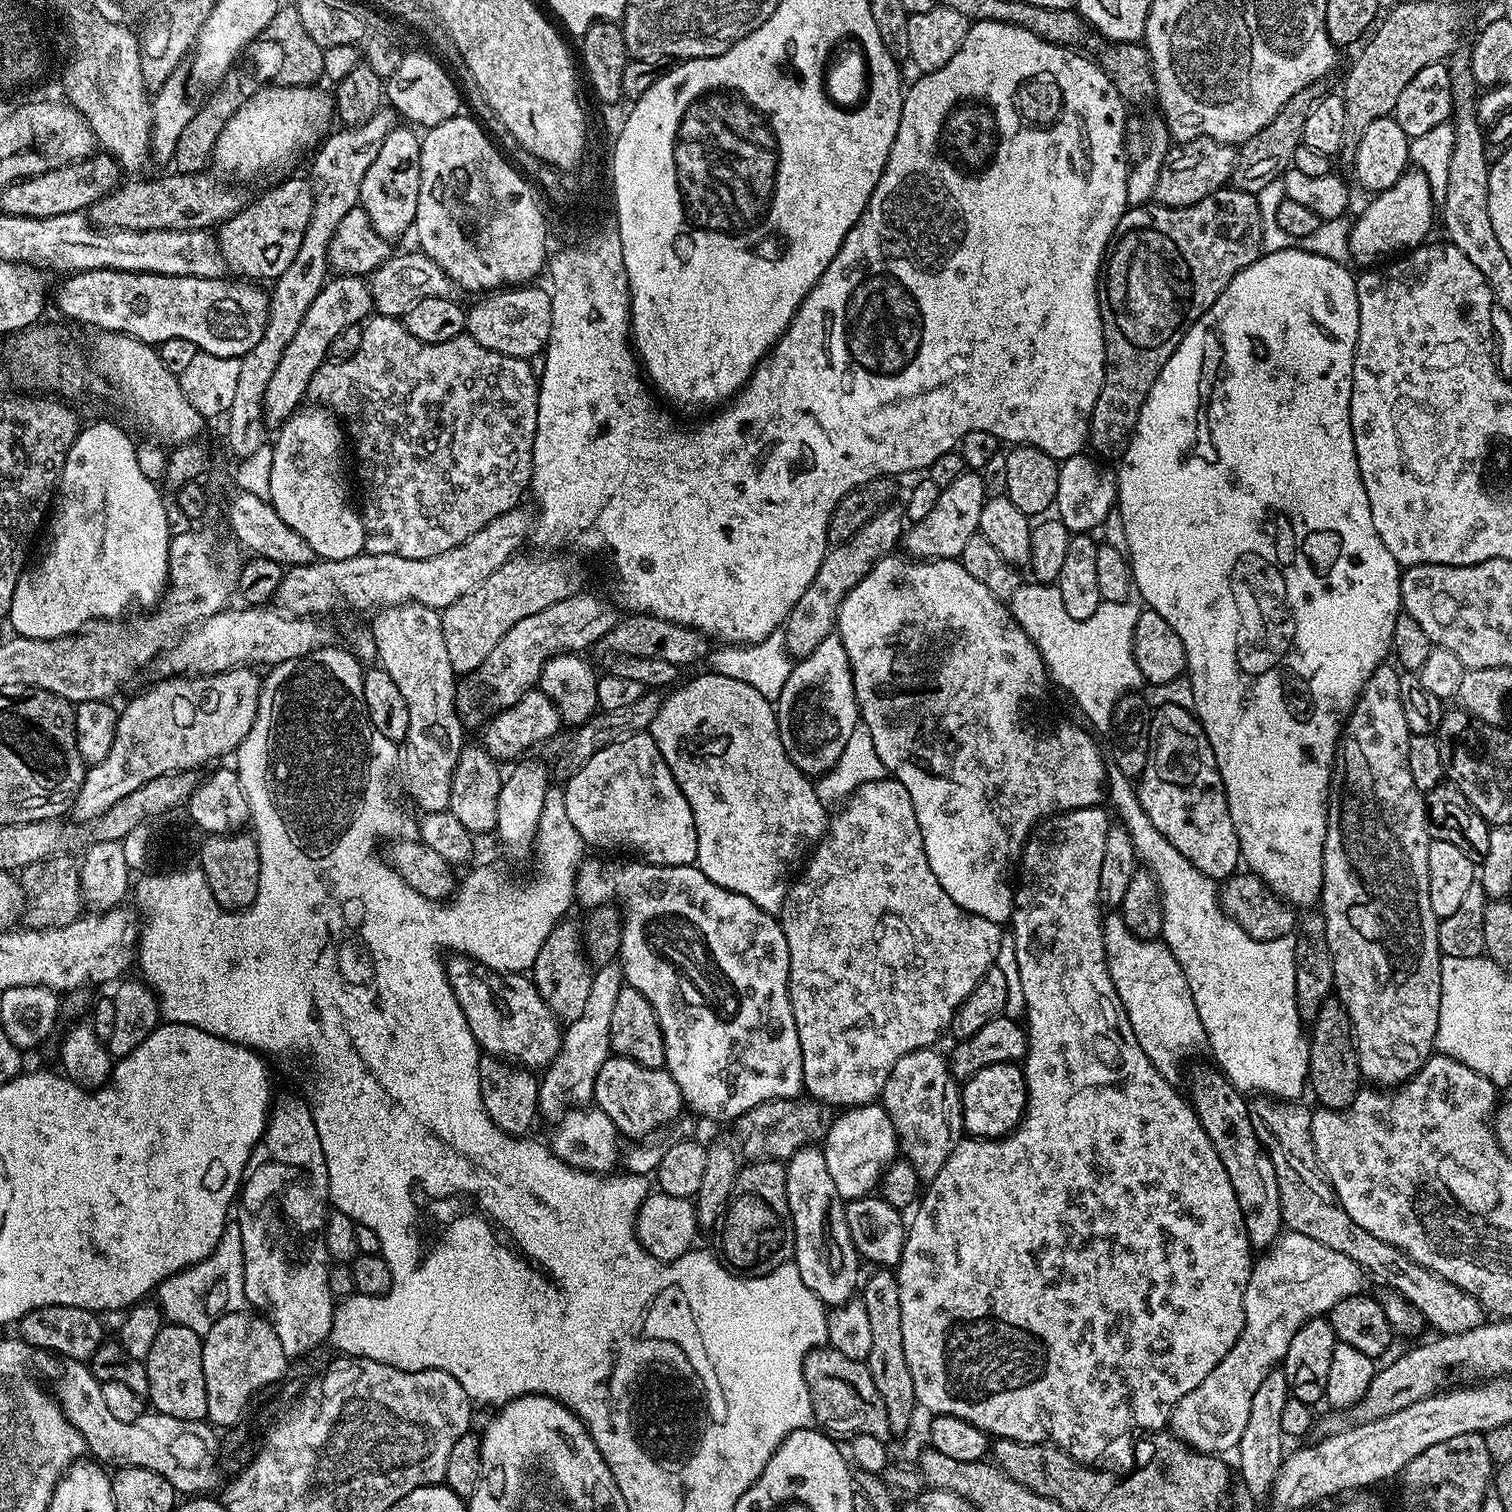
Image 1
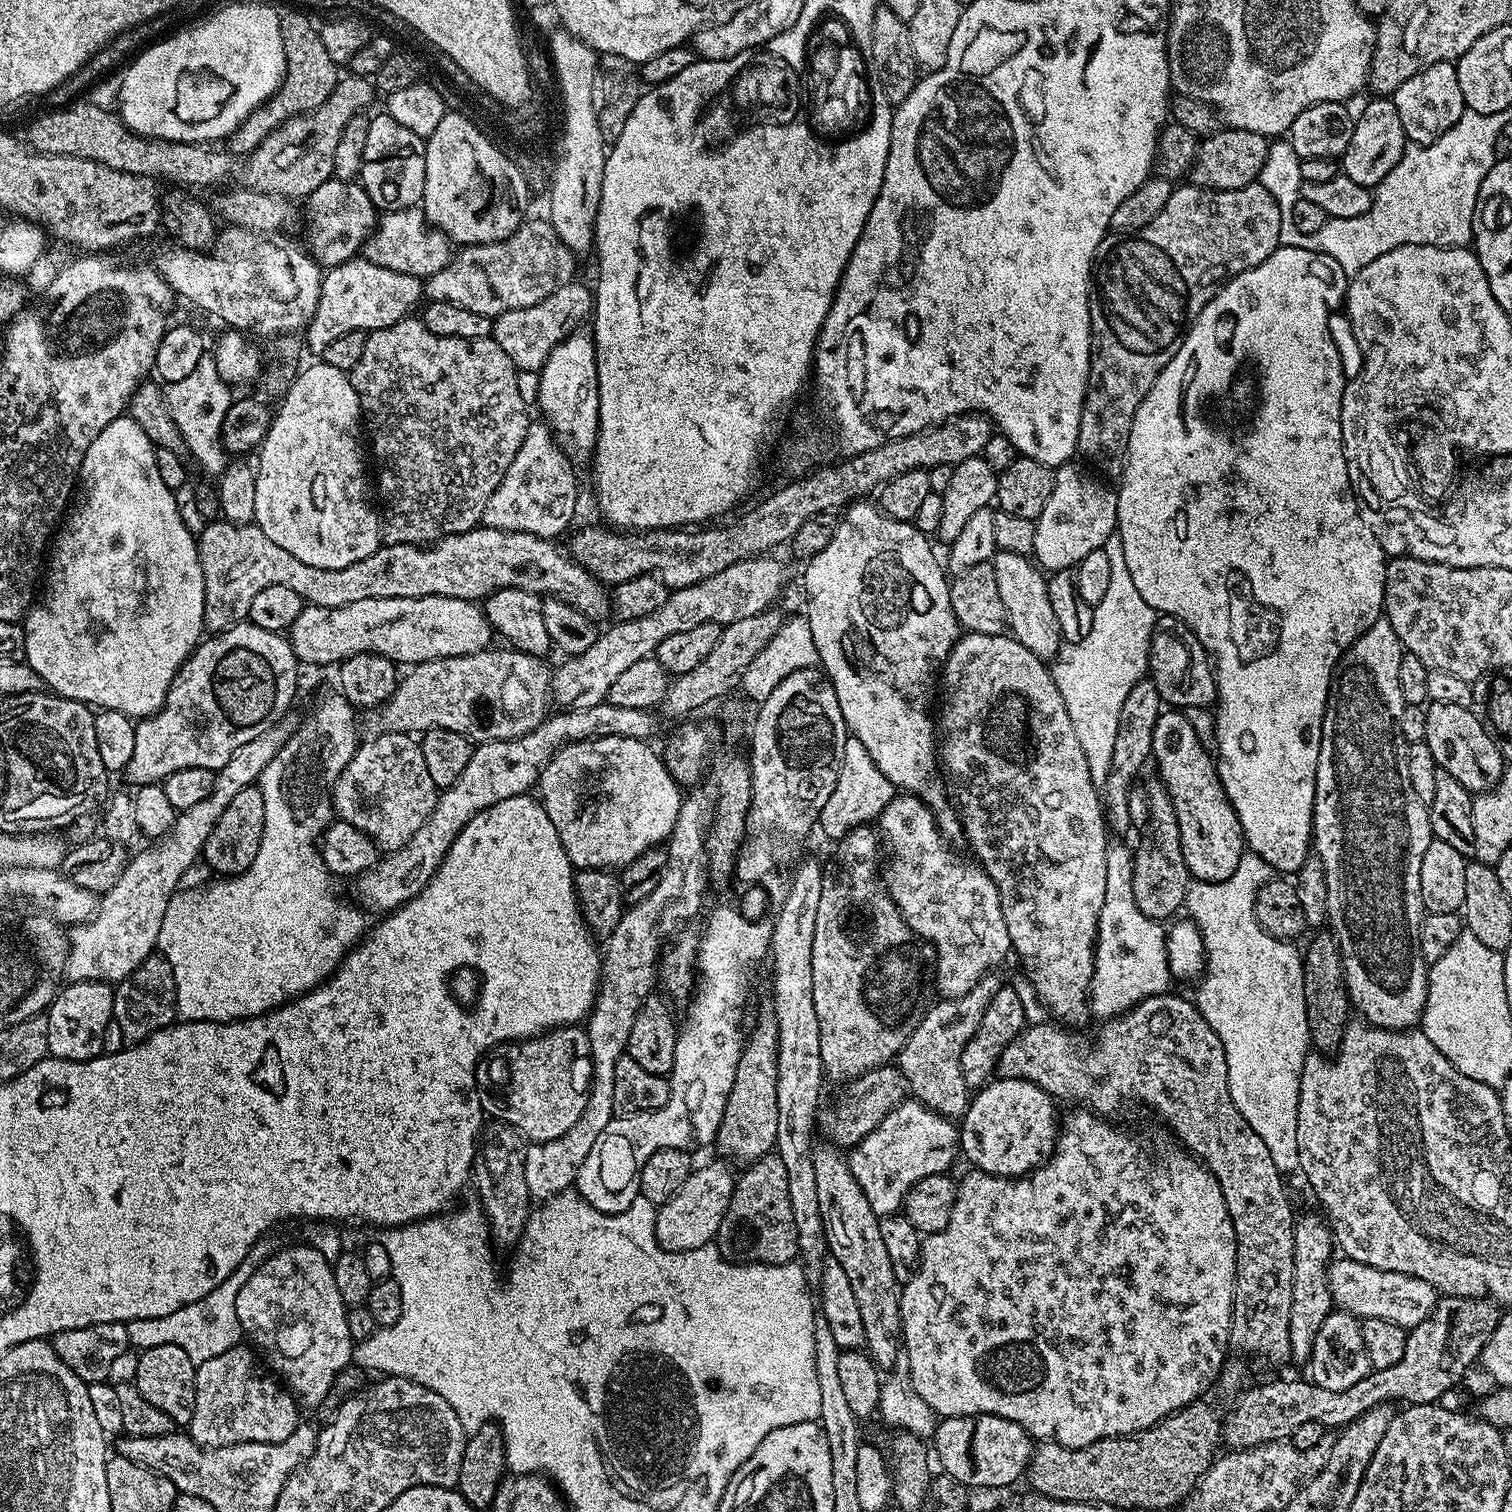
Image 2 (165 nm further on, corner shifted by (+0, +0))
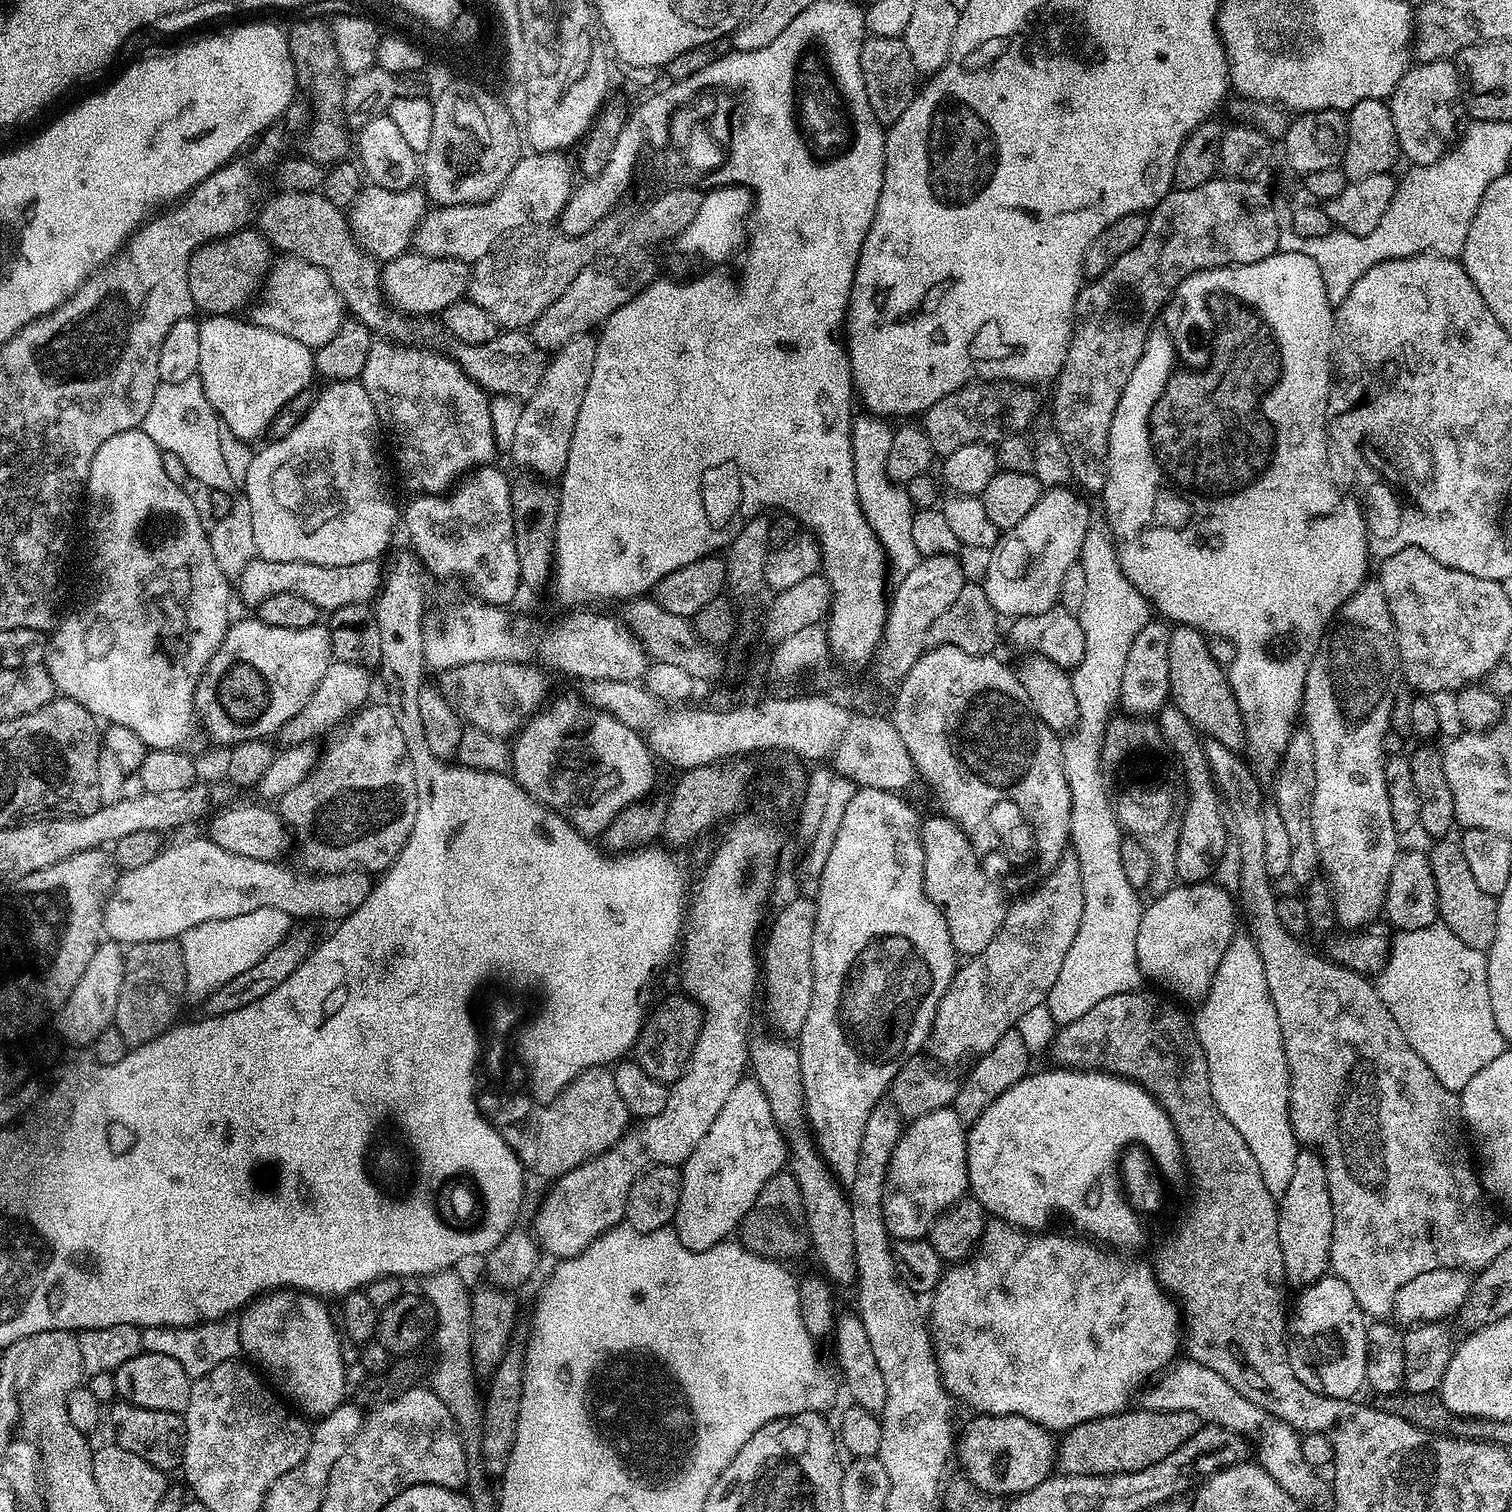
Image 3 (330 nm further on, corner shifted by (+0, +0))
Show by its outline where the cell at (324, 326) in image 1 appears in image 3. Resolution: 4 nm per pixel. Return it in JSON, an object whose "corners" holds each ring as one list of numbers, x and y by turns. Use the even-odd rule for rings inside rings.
{"corners":[[409,250,403,256,387,261,381,273,381,287,393,308,413,317,442,314,446,306,465,299,470,279,470,268,463,260,447,260,421,256]]}

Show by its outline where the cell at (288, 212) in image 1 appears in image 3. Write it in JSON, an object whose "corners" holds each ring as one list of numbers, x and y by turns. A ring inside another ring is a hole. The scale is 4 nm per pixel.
{"corners":[[369,183,358,194,351,208,347,209,348,224,360,247,369,256,380,262,387,262,403,256,413,247,416,231,430,211,430,200,419,187,406,190,386,190]]}

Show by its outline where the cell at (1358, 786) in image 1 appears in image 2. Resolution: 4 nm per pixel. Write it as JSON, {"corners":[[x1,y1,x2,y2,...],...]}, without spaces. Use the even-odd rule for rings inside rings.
{"corners":[[1381,618,1370,626,1352,643,1352,647,1344,649,1344,654,1336,665,1332,685,1328,687,1328,701,1322,722,1322,742,1318,750,1318,770,1316,771,1316,797,1312,811,1312,826,1314,829,1314,852,1319,856,1326,870,1326,890,1328,891,1327,923,1340,943,1340,959,1344,961,1344,981,1348,987,1348,998,1353,1009,1356,1008,1361,1017,1373,1028,1391,1028,1393,1030,1412,1030,1421,1023,1428,997,1428,969,1420,957,1417,937,1420,926,1426,915,1420,889,1420,871,1422,870,1422,854,1426,854,1426,846,1434,839,1432,823,1428,820,1428,805,1422,803,1418,794,1410,786,1408,773,1408,744,1400,732,1402,708,1405,707,1402,698,1402,686,1398,686,1398,666,1402,655,1402,645,1398,634,1394,634,1394,626,1390,626,1387,618]]}

